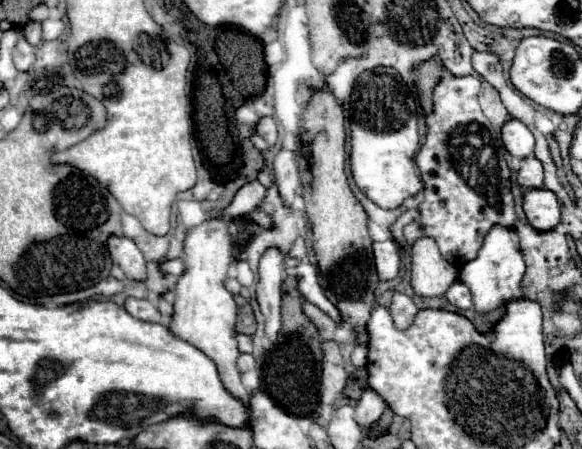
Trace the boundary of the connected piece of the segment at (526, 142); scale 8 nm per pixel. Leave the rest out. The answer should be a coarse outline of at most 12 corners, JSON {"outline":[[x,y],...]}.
{"outline":[[521,120],[503,124],[505,148],[513,156],[533,154],[533,132]]}

